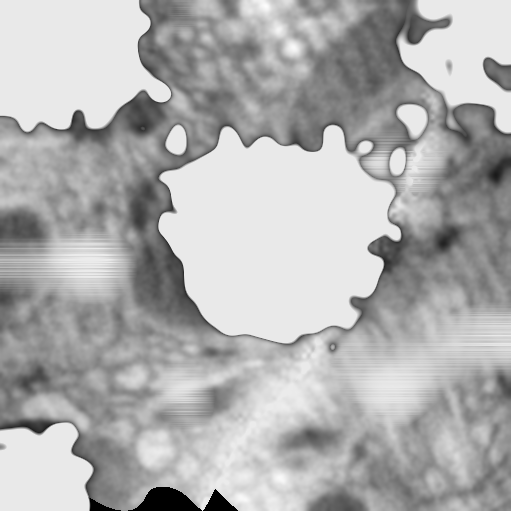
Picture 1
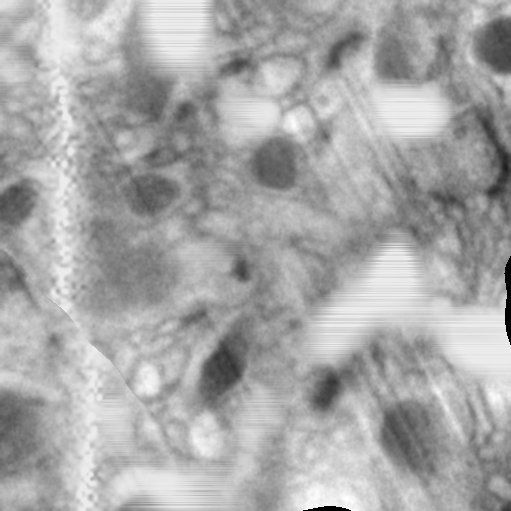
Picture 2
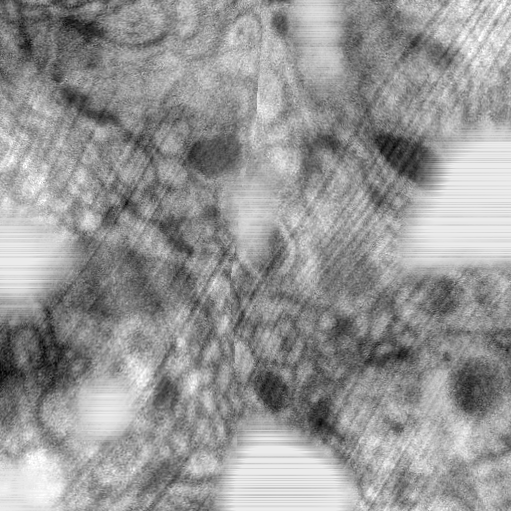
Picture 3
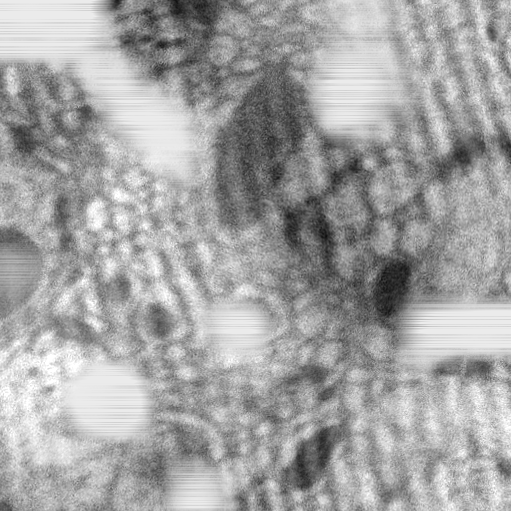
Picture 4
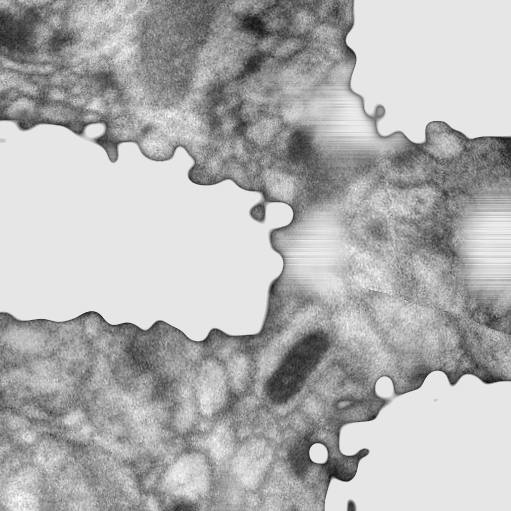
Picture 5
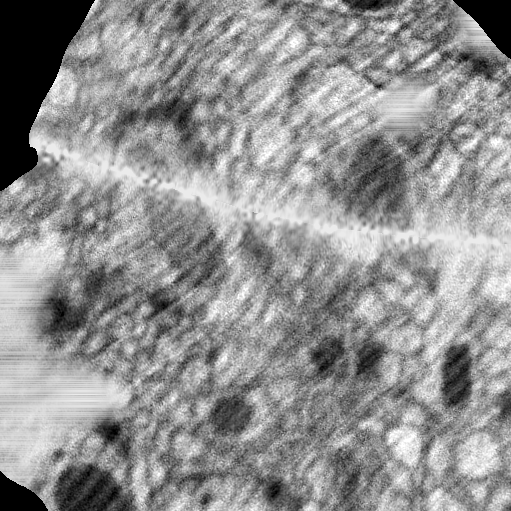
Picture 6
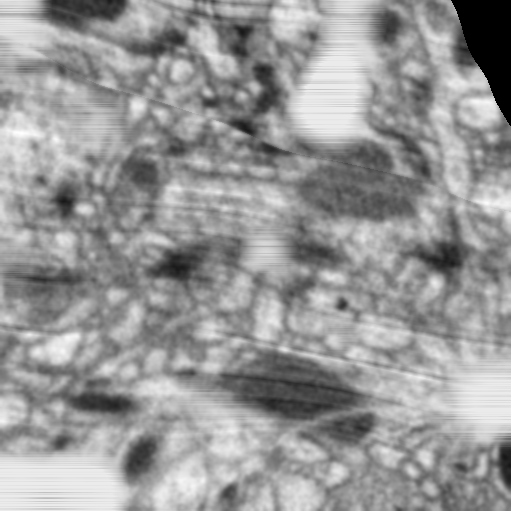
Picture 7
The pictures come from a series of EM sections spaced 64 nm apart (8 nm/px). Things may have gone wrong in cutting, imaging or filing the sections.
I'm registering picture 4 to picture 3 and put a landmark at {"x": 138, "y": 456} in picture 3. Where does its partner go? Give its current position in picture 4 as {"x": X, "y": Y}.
{"x": 110, "y": 157}

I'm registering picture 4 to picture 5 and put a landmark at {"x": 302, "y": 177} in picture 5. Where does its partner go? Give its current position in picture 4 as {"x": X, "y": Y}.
{"x": 392, "y": 325}

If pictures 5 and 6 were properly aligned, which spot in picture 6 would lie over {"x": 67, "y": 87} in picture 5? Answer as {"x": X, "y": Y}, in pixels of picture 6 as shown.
{"x": 129, "y": 334}

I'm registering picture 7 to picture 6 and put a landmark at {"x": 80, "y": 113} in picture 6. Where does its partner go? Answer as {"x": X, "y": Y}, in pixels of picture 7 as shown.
{"x": 438, "y": 119}

